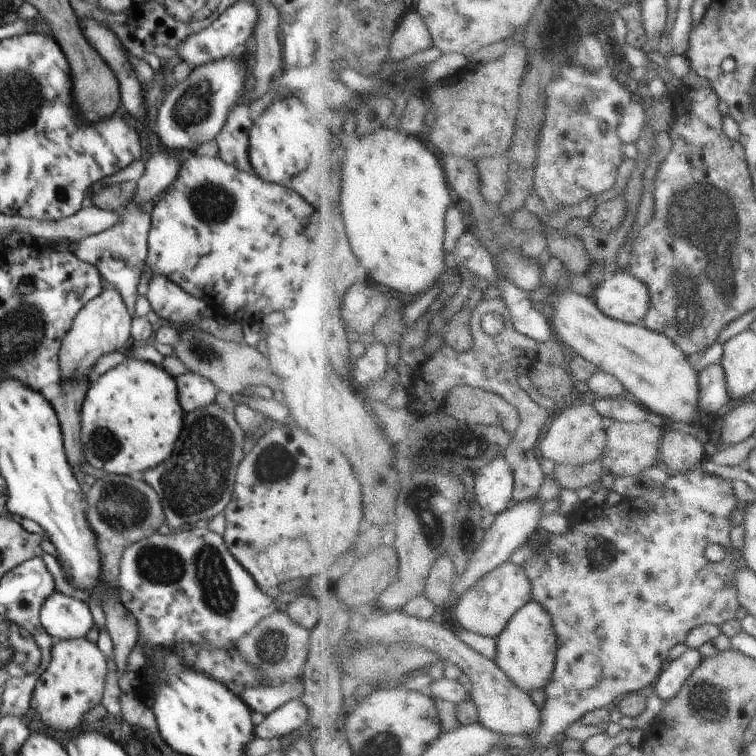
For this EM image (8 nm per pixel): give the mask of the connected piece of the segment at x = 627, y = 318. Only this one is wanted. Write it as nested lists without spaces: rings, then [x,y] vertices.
[[[627,270],[605,278],[593,298],[608,316],[635,325],[644,326],[653,307],[650,285]]]

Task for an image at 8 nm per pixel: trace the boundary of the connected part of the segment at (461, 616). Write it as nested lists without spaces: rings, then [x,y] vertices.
[[[512,561],[502,563],[496,570],[483,576],[460,598],[457,606],[458,625],[487,637],[499,636],[513,622],[513,618],[533,601],[533,580],[525,565]]]

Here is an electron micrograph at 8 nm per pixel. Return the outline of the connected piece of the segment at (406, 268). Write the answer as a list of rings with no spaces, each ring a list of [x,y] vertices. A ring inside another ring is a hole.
[[[393,122],[367,135],[346,133],[343,143],[347,148],[347,159],[341,203],[347,231],[363,272],[386,290],[413,294],[418,298],[424,296],[436,286],[447,268],[448,210],[452,208],[452,202],[458,200],[452,198],[446,170],[438,156],[418,136],[399,129]]]

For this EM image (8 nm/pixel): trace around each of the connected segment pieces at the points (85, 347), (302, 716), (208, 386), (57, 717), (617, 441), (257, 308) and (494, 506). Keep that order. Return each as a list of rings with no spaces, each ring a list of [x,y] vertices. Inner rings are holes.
[[[104,288],[97,297],[83,305],[78,311],[78,316],[74,317],[71,327],[66,331],[66,336],[63,336],[59,348],[60,382],[70,381],[75,377],[93,379],[93,366],[101,356],[132,348],[132,315],[118,290]]]
[[[301,699],[289,700],[270,715],[266,715],[262,724],[254,727],[255,736],[278,742],[278,738],[302,727],[309,715],[309,708]]]
[[[187,372],[175,378],[179,401],[186,413],[208,407],[216,400],[218,389],[205,376]]]
[[[86,638],[55,641],[50,662],[32,692],[42,724],[54,732],[70,732],[89,719],[88,712],[102,702],[108,667],[107,656]]]
[[[615,421],[607,431],[609,446],[603,463],[606,470],[616,478],[641,475],[645,470],[661,462],[661,446],[667,433],[666,427],[656,426],[656,423],[648,421]]]
[[[190,152],[182,157],[180,163],[174,182],[159,195],[151,214],[152,224],[147,240],[149,251],[136,286],[137,295],[145,296],[152,278],[162,275],[186,293],[212,306],[218,304],[216,286],[230,286],[236,276],[248,276],[248,284],[252,284],[248,288],[248,318],[294,306],[292,292],[296,294],[300,284],[306,284],[302,282],[302,268],[305,269],[306,260],[310,260],[316,209],[290,186],[271,183],[256,174],[242,172],[219,156],[208,157]]]
[[[505,456],[480,469],[473,484],[485,513],[498,516],[511,507],[516,491],[515,470]]]

